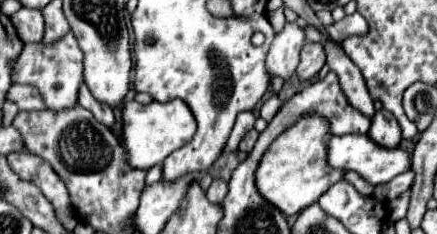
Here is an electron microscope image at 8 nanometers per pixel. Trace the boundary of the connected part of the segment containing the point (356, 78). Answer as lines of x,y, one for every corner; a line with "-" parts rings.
305,27
305,35
309,41
319,41
323,43
325,51
327,51
327,65
339,75
339,83
341,83
341,89
347,97
347,101
359,111
363,113
365,117
373,119
375,115
375,107
373,107
373,99
363,83
363,75
359,71
359,67
347,57
347,53
343,49
339,49
337,45
333,43
327,43
319,31
315,27

